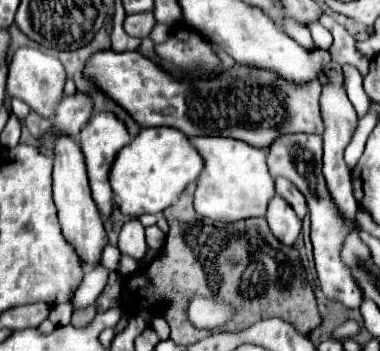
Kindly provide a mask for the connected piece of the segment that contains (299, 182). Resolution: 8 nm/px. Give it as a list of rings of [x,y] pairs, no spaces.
[[[317,134],[283,136],[271,144],[271,150],[267,156],[267,166],[269,166],[269,172],[273,178],[285,176],[307,198],[309,216],[311,216],[311,242],[313,242],[313,254],[315,254],[315,266],[317,266],[321,290],[325,292],[327,298],[343,302],[347,308],[359,308],[359,304],[363,302],[361,288],[355,284],[349,268],[339,258],[339,250],[341,250],[343,238],[349,232],[349,226],[347,226],[347,220],[341,218],[339,210],[335,208],[335,204],[327,192],[327,186],[325,186],[325,180],[321,174],[321,154],[323,154],[321,148],[323,148],[323,140]]]

